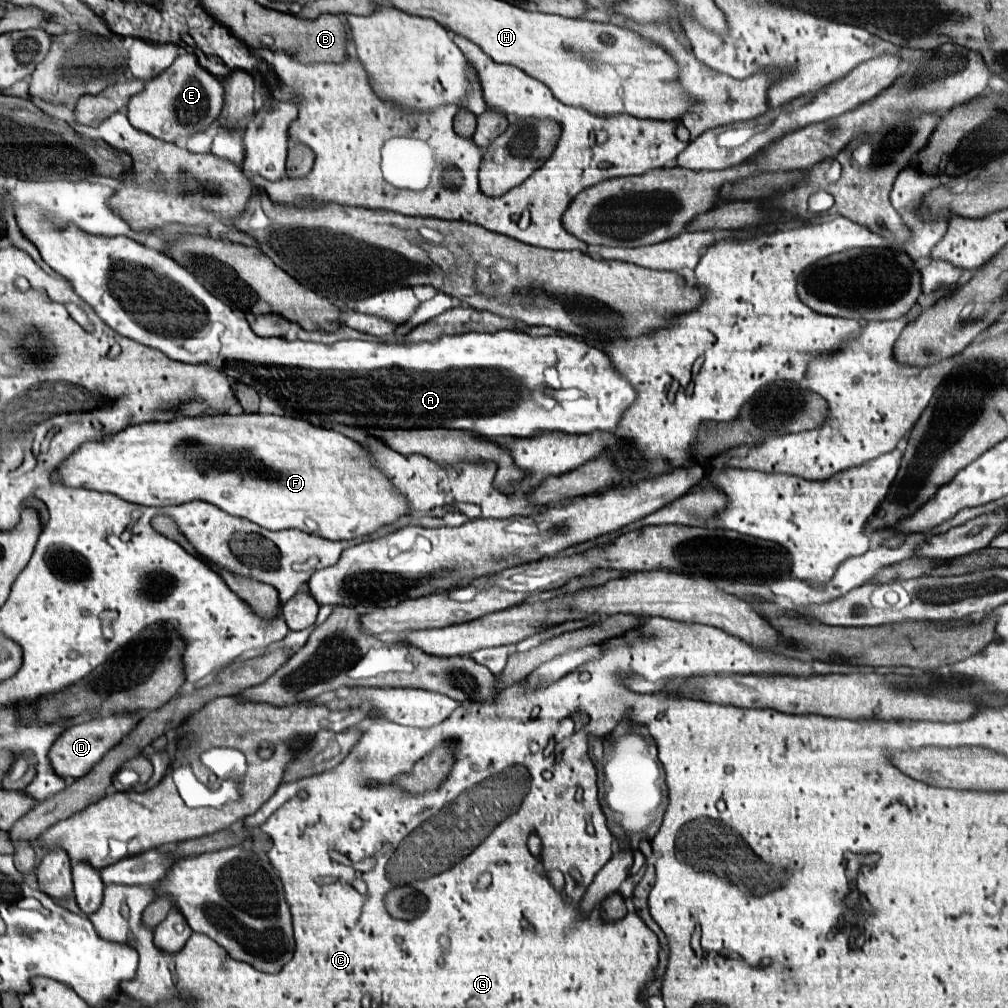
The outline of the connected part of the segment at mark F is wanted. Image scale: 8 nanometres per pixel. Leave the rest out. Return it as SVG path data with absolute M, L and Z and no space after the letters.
M242 413L132 425L100 443L84 443L60 465L58 475L62 483L70 487L114 493L120 499L138 505L166 507L198 499L212 503L230 515L246 517L270 531L302 529L332 541L370 535L378 527L390 525L408 513L406 499L402 499L382 471L366 459L366 453L356 441L332 429L314 427L304 419L284 415Z

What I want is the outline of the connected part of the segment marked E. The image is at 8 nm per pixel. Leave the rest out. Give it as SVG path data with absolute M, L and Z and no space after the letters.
M180 53L178 59L160 75L150 79L144 89L134 95L128 103L128 119L130 123L150 133L162 141L178 141L180 137L190 137L198 131L204 131L210 123L220 117L224 105L224 87L222 79L208 73L200 67L198 57L194 53Z

